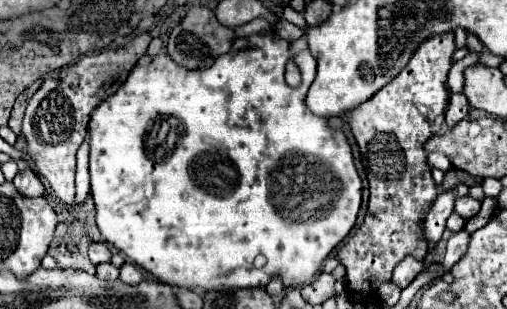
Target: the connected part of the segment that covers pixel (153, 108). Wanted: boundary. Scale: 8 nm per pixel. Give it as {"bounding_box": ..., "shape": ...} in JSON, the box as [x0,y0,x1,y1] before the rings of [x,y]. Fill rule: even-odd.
{"bounding_box":[89,33,363,291],"shape":[[[253,33],[253,35],[249,35],[249,37],[235,39],[233,45],[231,45],[231,51],[225,53],[225,55],[221,55],[221,57],[217,57],[217,61],[215,61],[211,67],[207,67],[207,69],[195,69],[195,71],[185,69],[185,67],[177,65],[177,63],[169,57],[169,53],[159,53],[159,55],[157,55],[149,65],[145,65],[145,67],[143,67],[143,65],[133,67],[133,71],[129,73],[129,77],[127,77],[127,81],[121,85],[121,89],[119,89],[113,97],[105,99],[105,101],[93,111],[91,123],[89,123],[89,145],[91,145],[91,151],[89,151],[91,195],[93,195],[95,211],[97,211],[95,221],[97,221],[97,227],[99,227],[101,235],[103,235],[103,239],[105,239],[107,243],[111,243],[113,247],[117,247],[117,249],[119,249],[121,253],[125,253],[135,265],[139,265],[141,269],[145,269],[147,273],[151,273],[151,275],[157,277],[159,281],[169,283],[169,285],[177,285],[177,287],[185,287],[185,289],[193,289],[193,291],[211,291],[211,289],[219,289],[219,287],[229,287],[229,289],[265,287],[265,285],[269,283],[271,275],[279,275],[279,277],[283,279],[283,285],[285,285],[285,287],[297,287],[297,285],[309,285],[309,283],[313,283],[313,279],[315,279],[315,275],[319,273],[319,269],[321,269],[323,261],[327,259],[327,255],[329,255],[329,253],[347,237],[347,233],[353,229],[353,225],[355,225],[355,221],[357,221],[359,207],[361,207],[361,187],[363,187],[363,185],[361,185],[361,179],[359,179],[359,175],[357,175],[357,169],[355,169],[355,165],[353,165],[353,155],[351,155],[351,147],[349,147],[349,141],[347,141],[345,133],[343,133],[341,129],[337,129],[337,131],[331,129],[331,127],[327,125],[327,119],[313,115],[313,113],[307,109],[307,105],[305,105],[307,89],[309,89],[309,85],[311,85],[313,79],[315,79],[315,71],[317,71],[317,61],[315,61],[315,57],[309,53],[309,49],[299,51],[297,55],[293,55],[293,53],[291,53],[291,43],[289,43],[287,39],[277,37],[275,33]],[[287,61],[295,61],[297,67],[301,69],[301,87],[297,87],[297,89],[293,89],[293,87],[289,87],[289,85],[285,83],[285,65],[287,65]]]}

